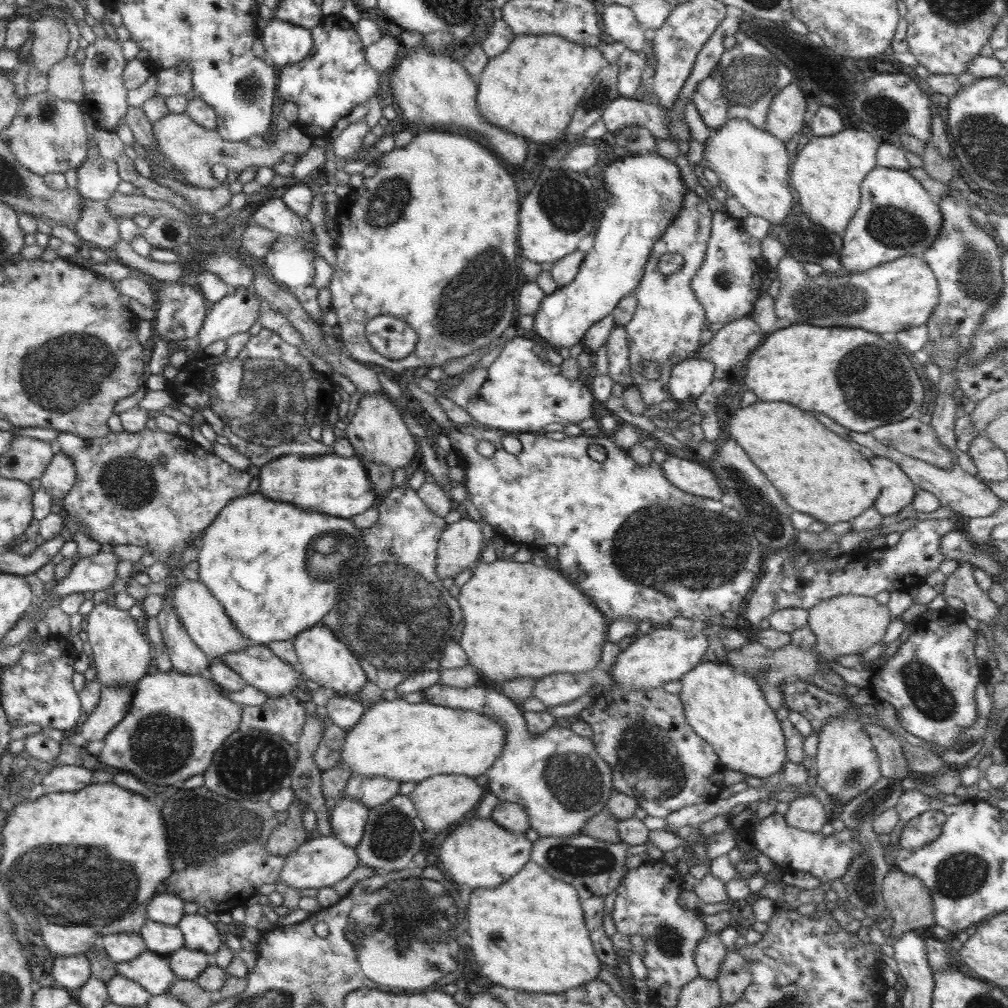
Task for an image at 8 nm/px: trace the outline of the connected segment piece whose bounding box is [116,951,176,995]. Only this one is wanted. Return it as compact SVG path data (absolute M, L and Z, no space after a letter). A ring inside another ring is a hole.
M149 951L129 962L116 964L116 972L120 976L126 976L128 980L134 980L153 995L168 992L168 987L176 979L167 958Z

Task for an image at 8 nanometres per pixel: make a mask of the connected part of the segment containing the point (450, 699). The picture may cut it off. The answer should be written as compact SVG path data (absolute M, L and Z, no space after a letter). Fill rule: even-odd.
M435 683L422 690L426 702L450 707L462 708L468 711L480 712L492 716L504 730L506 730L506 743L500 756L485 772L488 778L486 791L496 795L501 801L518 803L528 813L530 828L536 830L540 837L570 837L582 833L582 827L590 817L598 814L607 806L608 799L614 792L612 770L596 752L592 740L574 733L570 727L554 724L544 729L538 735L532 734L526 727L526 719L519 704L504 693L488 687L471 686L470 688L450 688L444 684Z

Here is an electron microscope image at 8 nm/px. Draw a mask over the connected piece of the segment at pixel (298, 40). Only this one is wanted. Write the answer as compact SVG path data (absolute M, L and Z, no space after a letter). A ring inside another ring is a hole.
M274 18L259 31L259 36L264 42L266 59L273 66L284 68L306 60L314 42L307 28Z

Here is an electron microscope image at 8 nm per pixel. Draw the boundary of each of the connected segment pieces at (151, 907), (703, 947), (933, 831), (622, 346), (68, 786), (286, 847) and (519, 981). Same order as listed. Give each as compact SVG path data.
M170 893L156 894L147 906L148 919L153 922L177 926L185 915L185 902Z
M718 934L705 935L695 951L695 963L700 977L715 980L728 950L720 942Z
M926 811L910 819L902 829L900 846L910 850L932 842L943 831L945 820L943 811Z
M616 324L606 343L609 376L613 382L629 387L634 384L630 378L629 346L624 325Z
M65 763L63 766L58 765L40 780L43 785L43 794L44 792L48 794L48 792L80 790L95 782L92 771L93 769Z
M294 798L287 812L288 818L280 823L268 837L266 848L269 853L285 857L288 853L295 851L304 841L310 838L302 823L299 808L300 799Z
M532 859L515 876L495 888L473 890L468 906L468 922L470 948L474 950L482 974L506 988L554 994L576 988L596 978L601 970L600 962L592 950L592 942L588 938L588 930L584 926L576 890L570 884L553 878Z

